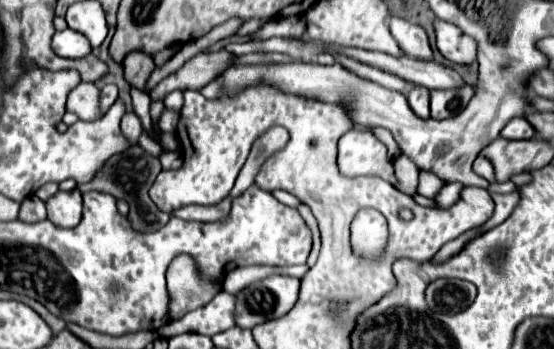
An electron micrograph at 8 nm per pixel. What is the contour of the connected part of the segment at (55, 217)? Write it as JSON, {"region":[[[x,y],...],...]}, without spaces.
{"region":[[[78,188],[70,192],[56,192],[46,200],[48,220],[60,228],[74,228],[82,218],[82,194]]]}

